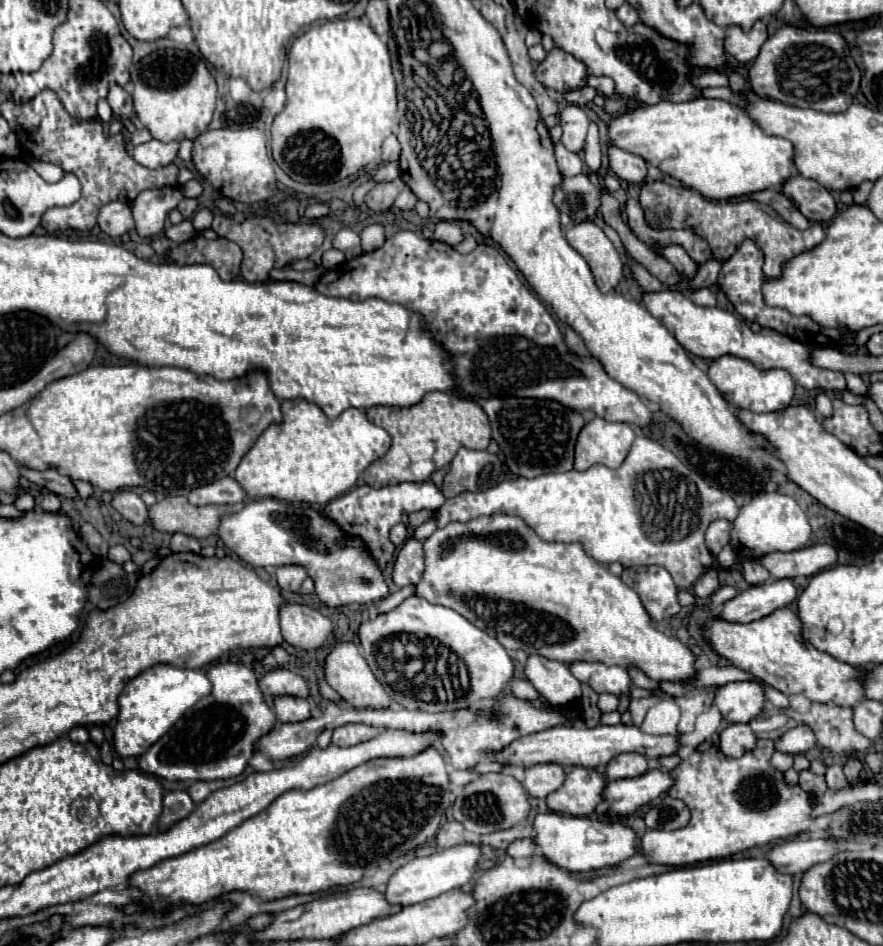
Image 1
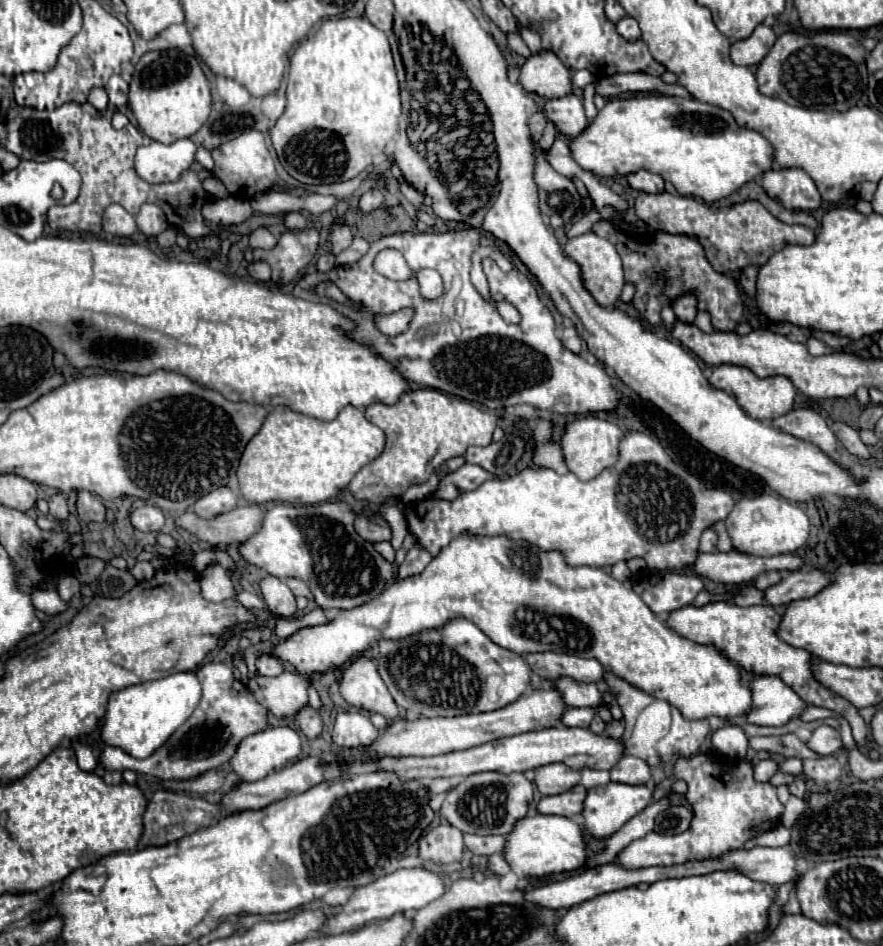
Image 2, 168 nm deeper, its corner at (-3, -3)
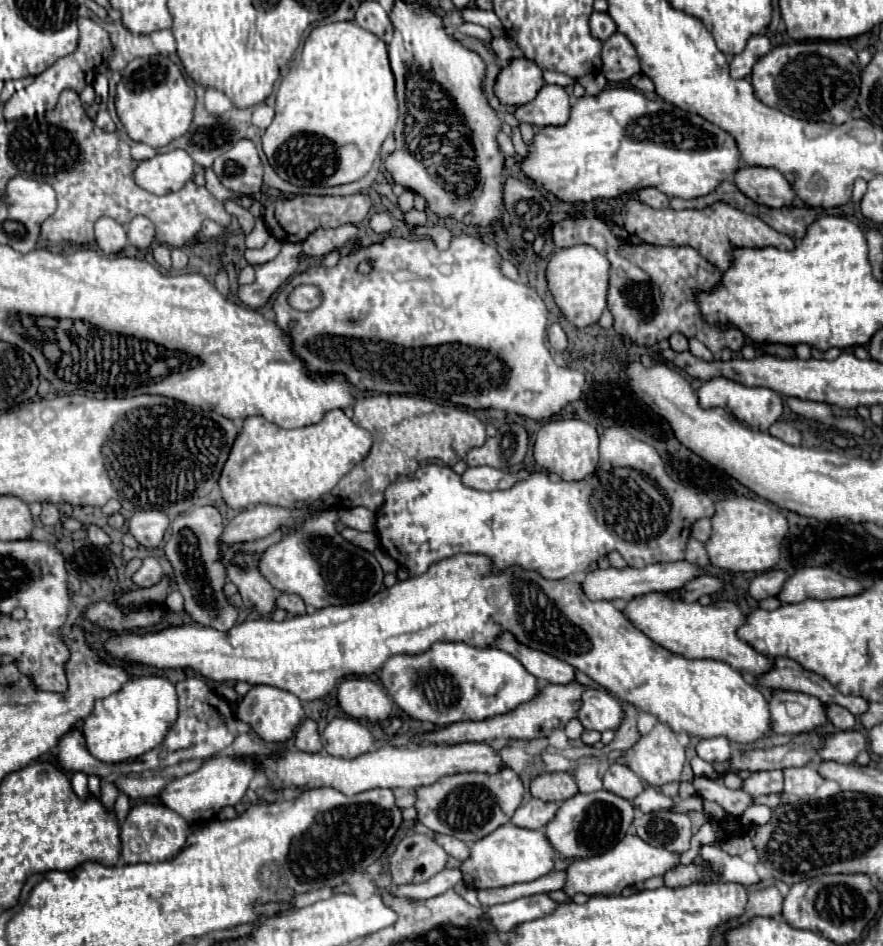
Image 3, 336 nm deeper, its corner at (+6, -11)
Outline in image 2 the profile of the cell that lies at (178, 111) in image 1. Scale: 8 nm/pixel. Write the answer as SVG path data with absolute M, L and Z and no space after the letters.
M178 49L150 51L136 65L130 83L130 109L144 135L164 145L192 137L210 115L210 83L196 57Z

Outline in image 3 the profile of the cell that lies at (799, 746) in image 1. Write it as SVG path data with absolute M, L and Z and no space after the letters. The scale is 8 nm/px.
M835 731L829 735L819 749L819 757L823 761L837 763L853 763L861 751L867 749L867 741L859 731Z

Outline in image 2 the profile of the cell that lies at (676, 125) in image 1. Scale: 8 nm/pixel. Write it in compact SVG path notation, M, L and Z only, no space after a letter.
M650 95L640 99L612 99L598 111L592 125L588 125L576 139L570 141L570 151L576 163L600 177L630 175L638 169L658 173L670 181L680 195L700 197L706 203L724 199L738 191L742 185L762 177L774 167L774 147L758 131L740 127L734 117L710 103L698 99L682 99L668 95Z

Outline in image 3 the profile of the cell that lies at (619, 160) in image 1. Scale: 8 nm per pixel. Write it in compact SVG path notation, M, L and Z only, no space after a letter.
M653 187L641 189L637 195L639 195L639 199L641 199L643 203L647 203L647 205L653 207L653 209L665 209L665 207L669 207L669 197L667 197L665 193L653 189Z

